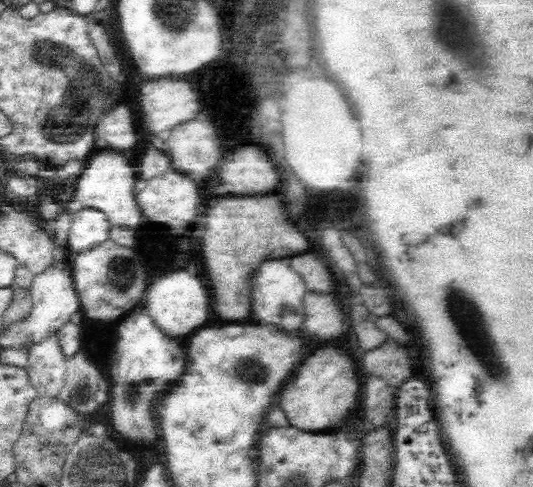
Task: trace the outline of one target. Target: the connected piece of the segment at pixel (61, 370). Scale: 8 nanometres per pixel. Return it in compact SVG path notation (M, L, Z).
M57 334L30 347L24 370L38 397L52 400L59 396L65 383L66 356L62 354Z

